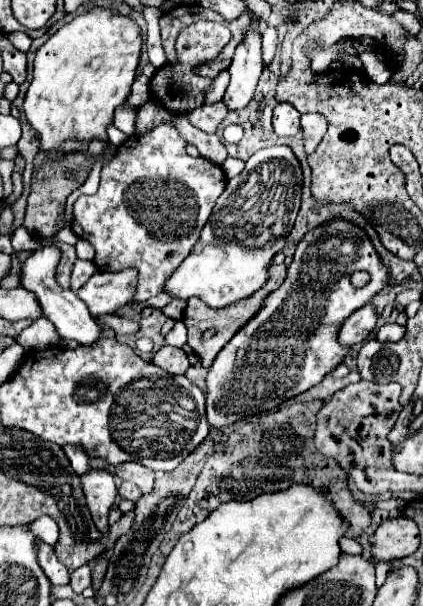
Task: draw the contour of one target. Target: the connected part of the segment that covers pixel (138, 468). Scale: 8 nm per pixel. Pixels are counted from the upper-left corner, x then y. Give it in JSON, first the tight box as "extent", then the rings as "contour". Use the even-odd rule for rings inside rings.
{"extent":[120,463,154,495],"contour":[[[138,463],[120,465],[120,477],[122,479],[132,479],[140,487],[142,495],[148,495],[154,487],[154,471],[144,467],[144,465],[138,465]]]}

